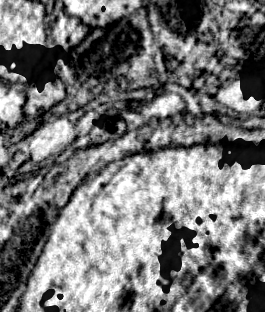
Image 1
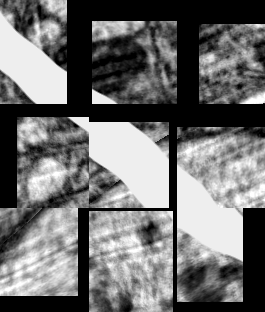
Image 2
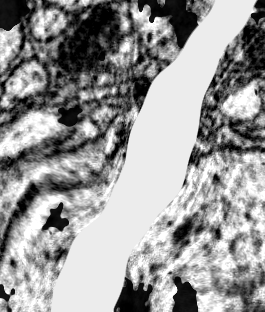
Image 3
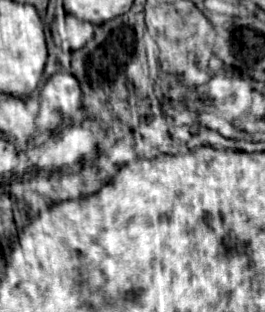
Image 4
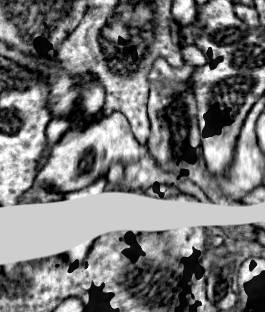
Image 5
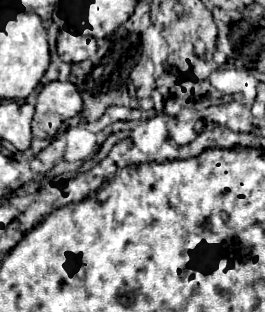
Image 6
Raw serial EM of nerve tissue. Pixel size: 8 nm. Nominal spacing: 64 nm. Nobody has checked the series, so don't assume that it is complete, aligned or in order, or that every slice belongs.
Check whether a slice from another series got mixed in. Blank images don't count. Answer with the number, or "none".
5

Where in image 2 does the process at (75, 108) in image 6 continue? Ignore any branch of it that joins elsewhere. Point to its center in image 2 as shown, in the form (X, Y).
(36, 128)

